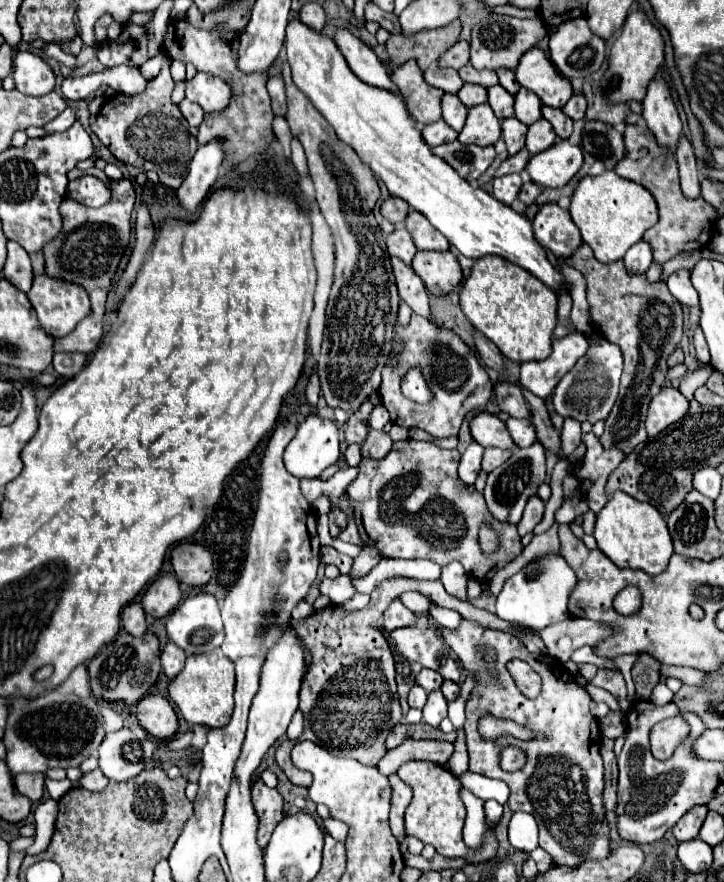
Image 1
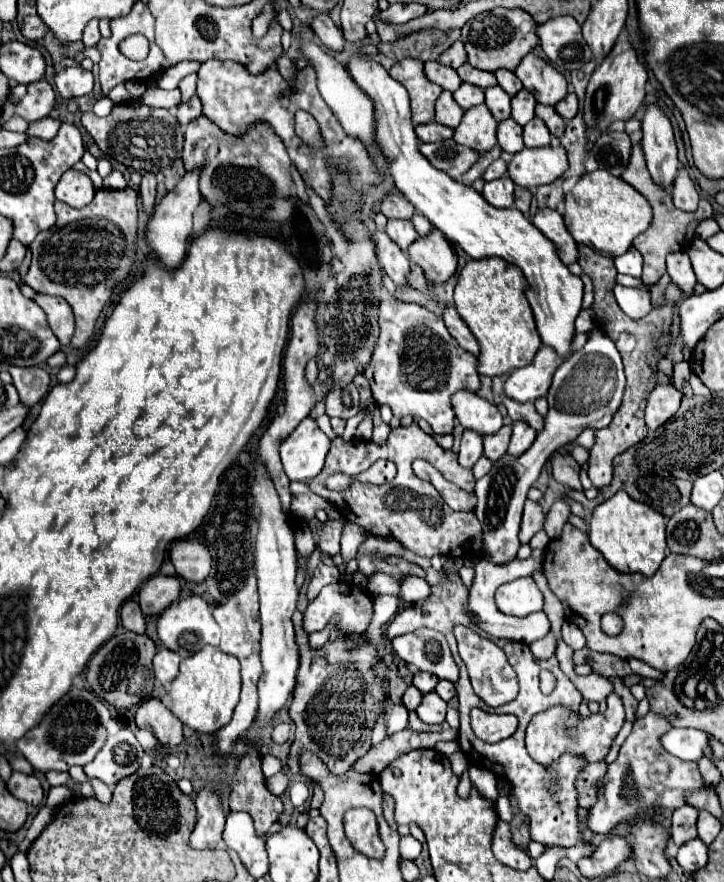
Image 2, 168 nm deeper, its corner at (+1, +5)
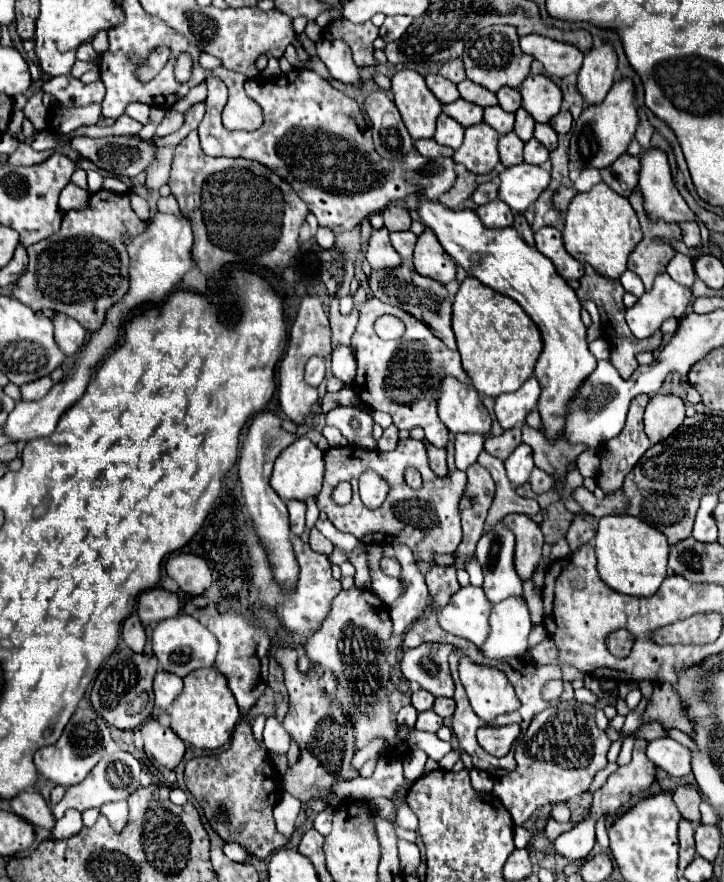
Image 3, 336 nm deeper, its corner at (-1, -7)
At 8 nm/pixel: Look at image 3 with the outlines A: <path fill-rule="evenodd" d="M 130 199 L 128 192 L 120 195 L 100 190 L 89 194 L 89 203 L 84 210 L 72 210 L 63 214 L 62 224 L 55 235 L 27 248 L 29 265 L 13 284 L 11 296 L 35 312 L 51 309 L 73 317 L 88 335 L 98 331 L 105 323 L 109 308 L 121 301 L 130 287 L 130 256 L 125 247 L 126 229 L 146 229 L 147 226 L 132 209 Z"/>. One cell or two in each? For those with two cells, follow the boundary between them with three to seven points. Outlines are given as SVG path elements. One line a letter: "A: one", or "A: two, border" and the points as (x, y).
A: one

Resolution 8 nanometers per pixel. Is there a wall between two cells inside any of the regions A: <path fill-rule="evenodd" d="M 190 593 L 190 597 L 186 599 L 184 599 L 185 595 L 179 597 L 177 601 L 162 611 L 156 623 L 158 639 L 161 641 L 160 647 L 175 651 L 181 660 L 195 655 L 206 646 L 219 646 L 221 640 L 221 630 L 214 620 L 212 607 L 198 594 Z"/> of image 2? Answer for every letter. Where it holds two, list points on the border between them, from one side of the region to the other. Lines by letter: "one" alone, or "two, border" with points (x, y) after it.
A: one

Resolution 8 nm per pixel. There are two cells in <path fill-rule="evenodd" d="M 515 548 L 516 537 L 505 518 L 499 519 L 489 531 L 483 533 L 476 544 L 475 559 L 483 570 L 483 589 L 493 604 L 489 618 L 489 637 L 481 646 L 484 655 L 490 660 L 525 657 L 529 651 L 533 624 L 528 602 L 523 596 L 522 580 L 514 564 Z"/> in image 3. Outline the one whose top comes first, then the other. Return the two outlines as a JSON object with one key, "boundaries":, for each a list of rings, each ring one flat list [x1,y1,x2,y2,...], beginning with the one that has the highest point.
{"boundaries":[[[505,518,499,519,489,531,483,533,476,544,475,559,483,570,483,589,492,604,499,603,507,597,523,596,522,580,514,564,515,548,516,537]],[[524,596,507,597,493,604,489,637,481,646,490,660,525,657,533,624]]]}

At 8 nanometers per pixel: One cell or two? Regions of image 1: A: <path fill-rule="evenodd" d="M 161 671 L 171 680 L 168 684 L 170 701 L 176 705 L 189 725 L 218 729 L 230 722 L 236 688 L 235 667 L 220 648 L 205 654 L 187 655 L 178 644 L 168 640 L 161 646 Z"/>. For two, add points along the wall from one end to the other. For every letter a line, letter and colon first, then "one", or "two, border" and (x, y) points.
A: two, border (188, 655), (181, 669), (170, 679)

